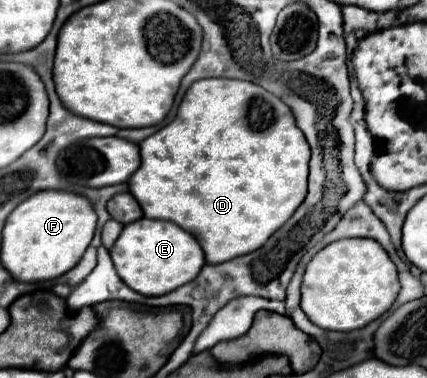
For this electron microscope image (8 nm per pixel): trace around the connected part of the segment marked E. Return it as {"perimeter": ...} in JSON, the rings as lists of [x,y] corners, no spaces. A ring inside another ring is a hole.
{"perimeter":[[[141,217],[135,223],[129,223],[123,227],[123,233],[115,241],[113,249],[109,249],[111,259],[115,263],[115,269],[119,277],[137,293],[141,295],[165,295],[193,277],[201,271],[205,257],[197,243],[197,239],[183,231],[179,225],[169,221],[157,221]]]}

